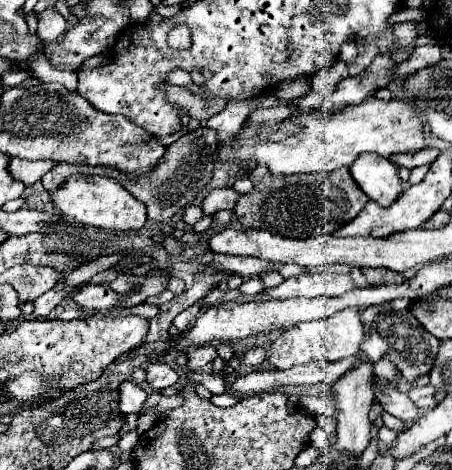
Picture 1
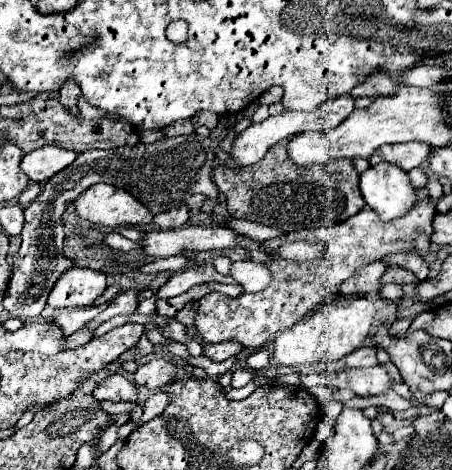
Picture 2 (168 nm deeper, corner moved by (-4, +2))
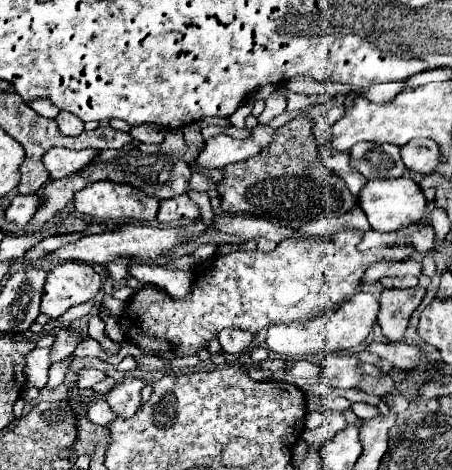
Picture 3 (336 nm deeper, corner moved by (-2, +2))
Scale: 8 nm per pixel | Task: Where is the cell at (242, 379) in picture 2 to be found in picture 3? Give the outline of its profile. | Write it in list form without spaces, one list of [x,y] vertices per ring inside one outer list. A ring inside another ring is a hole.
[[[308,361],[296,362],[292,365],[290,373],[295,377],[302,377],[303,379],[312,379],[317,377],[320,368]]]

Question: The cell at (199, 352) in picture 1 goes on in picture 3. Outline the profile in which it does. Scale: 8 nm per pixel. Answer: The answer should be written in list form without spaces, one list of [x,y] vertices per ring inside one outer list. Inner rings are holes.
[[[222,329],[220,331],[220,345],[226,353],[240,353],[254,341],[254,333],[242,329]]]

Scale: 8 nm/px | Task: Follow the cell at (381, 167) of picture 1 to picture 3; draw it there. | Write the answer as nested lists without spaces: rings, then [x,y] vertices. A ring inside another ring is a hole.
[[[410,177],[368,181],[360,191],[360,207],[366,213],[372,229],[380,233],[398,231],[402,227],[408,227],[412,223],[422,223],[426,219],[426,197]]]

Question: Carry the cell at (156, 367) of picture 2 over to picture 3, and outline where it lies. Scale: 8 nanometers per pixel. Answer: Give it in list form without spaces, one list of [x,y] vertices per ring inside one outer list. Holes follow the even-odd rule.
[[[126,377],[122,383],[116,383],[106,393],[106,403],[118,417],[132,417],[136,413],[136,407],[140,405],[140,389],[146,385],[146,381],[136,377]]]

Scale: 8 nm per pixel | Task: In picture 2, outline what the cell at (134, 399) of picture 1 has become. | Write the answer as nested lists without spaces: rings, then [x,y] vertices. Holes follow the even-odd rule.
[[[116,373],[116,375],[108,377],[102,385],[98,385],[98,389],[94,391],[94,397],[100,399],[100,401],[108,399],[108,401],[114,401],[114,403],[136,401],[138,399],[138,387],[132,381],[128,381],[124,375]]]

